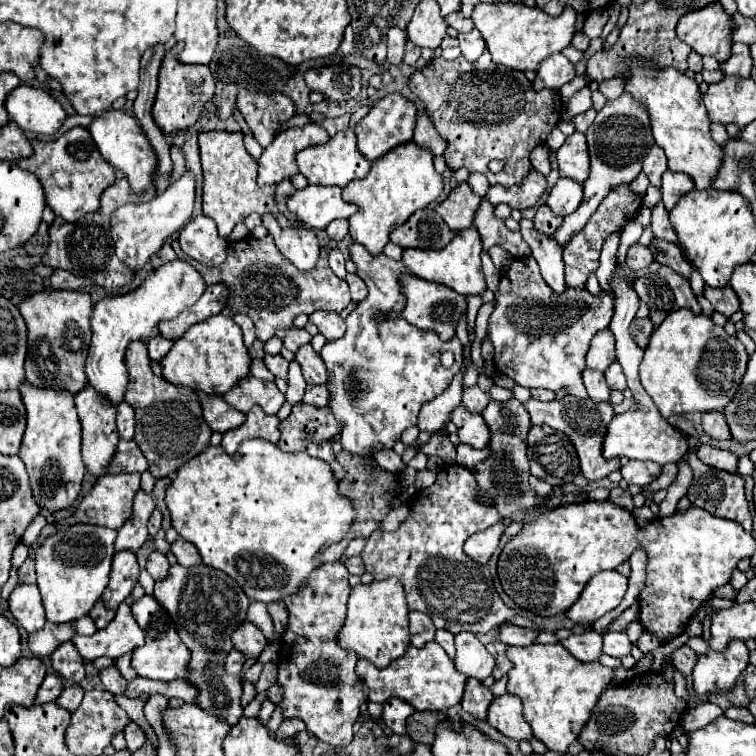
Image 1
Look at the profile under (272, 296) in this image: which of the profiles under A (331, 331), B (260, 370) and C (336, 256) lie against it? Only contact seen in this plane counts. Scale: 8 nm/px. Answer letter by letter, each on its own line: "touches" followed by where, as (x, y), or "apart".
A: touches (325, 310)
B: apart
C: touches (331, 268)

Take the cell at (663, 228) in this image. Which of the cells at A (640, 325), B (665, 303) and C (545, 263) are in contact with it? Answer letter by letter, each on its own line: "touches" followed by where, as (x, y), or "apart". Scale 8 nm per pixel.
A: apart
B: apart
C: apart

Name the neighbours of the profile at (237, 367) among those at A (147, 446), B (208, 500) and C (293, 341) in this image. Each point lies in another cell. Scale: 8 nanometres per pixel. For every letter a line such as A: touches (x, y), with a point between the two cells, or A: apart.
A: touches (178, 385)
B: apart
C: apart

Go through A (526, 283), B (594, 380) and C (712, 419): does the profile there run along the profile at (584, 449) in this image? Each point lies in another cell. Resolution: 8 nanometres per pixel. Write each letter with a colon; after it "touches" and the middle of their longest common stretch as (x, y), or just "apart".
A: touches (577, 396)
B: touches (597, 400)
C: apart

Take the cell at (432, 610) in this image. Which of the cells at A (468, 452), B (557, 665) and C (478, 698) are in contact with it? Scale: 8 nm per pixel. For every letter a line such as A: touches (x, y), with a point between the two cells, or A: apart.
A: touches (463, 466)
B: apart
C: apart

